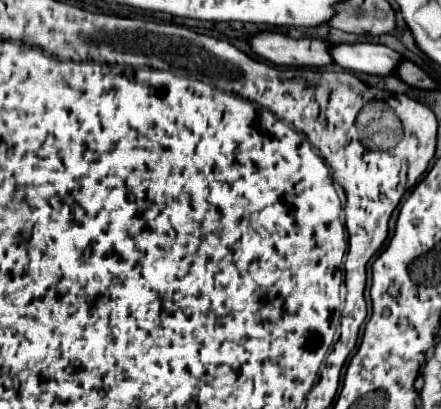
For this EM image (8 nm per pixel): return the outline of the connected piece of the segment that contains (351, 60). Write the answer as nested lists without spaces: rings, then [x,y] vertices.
[[[376,43],[330,45],[330,57],[342,69],[370,75],[392,75],[394,65],[402,61],[394,49]]]

